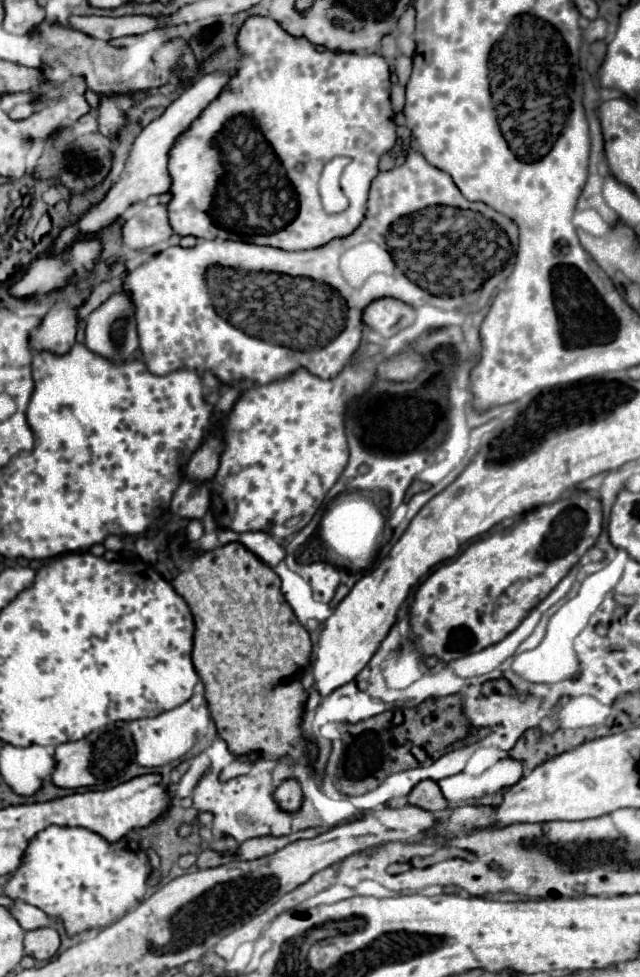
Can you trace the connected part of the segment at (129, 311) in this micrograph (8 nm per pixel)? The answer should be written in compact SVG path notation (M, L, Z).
M116 291L106 303L102 303L94 313L90 313L90 317L86 319L86 341L84 345L114 361L114 363L124 363L128 361L134 351L138 349L138 333L136 333L136 317L134 317L136 309L134 309L134 303L130 299L130 295L126 291Z

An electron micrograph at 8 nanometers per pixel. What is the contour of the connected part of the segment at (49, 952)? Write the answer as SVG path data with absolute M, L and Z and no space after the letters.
M52 927L28 931L26 939L24 939L24 949L26 949L26 955L30 955L38 961L48 961L60 949L60 935Z

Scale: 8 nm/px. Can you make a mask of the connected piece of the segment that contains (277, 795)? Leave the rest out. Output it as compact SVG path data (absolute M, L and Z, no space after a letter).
M284 779L278 785L278 789L274 791L274 799L282 811L296 813L302 807L302 799L304 799L300 781L298 779Z

